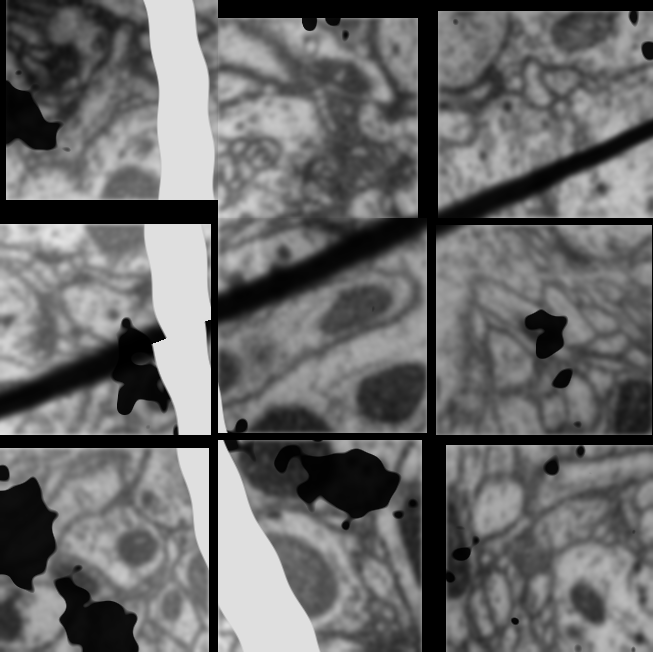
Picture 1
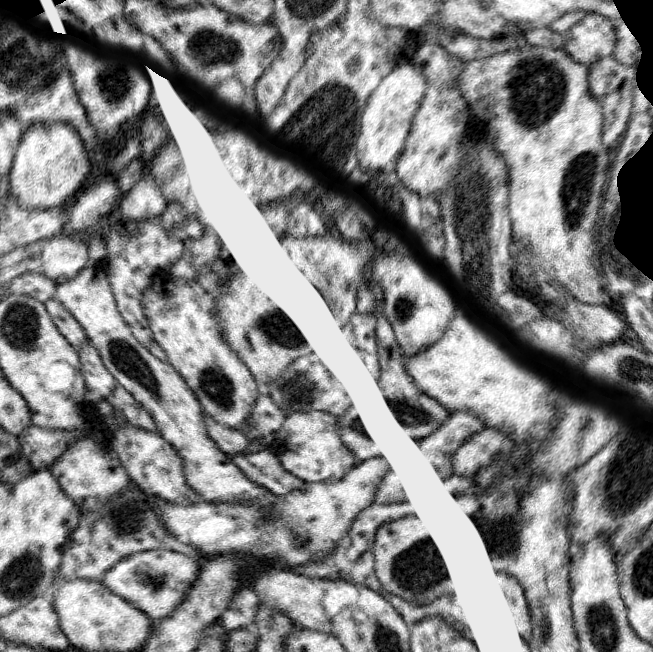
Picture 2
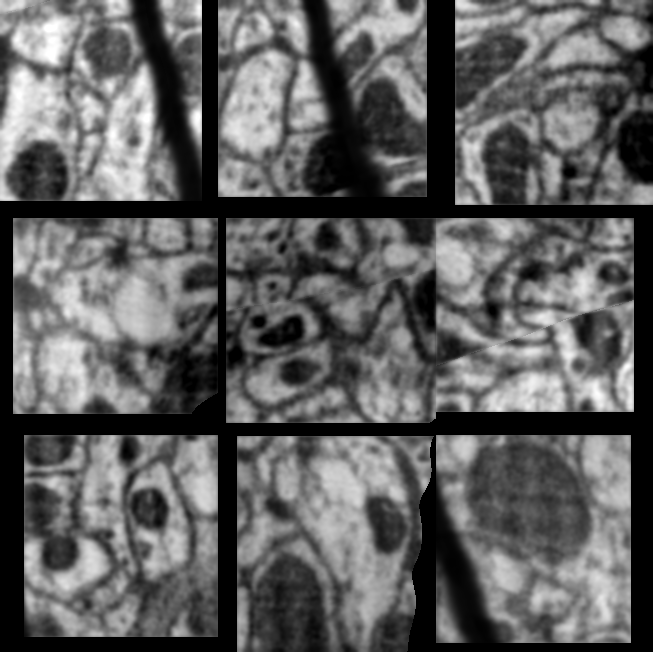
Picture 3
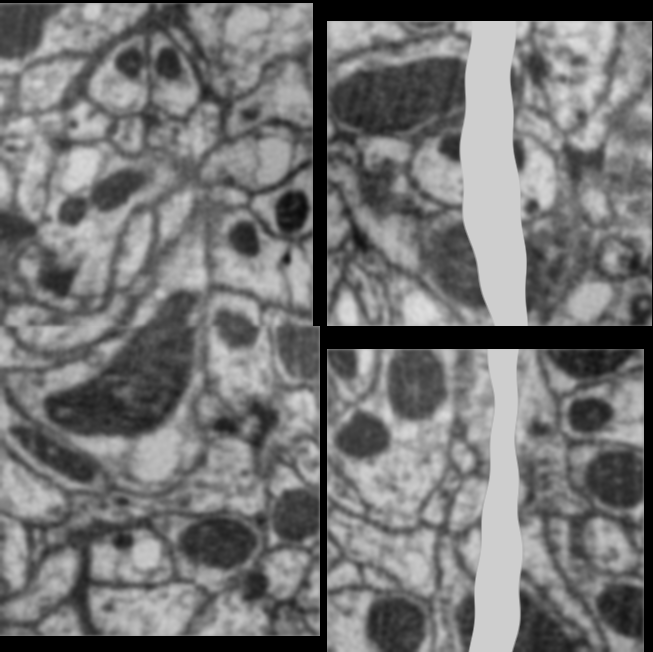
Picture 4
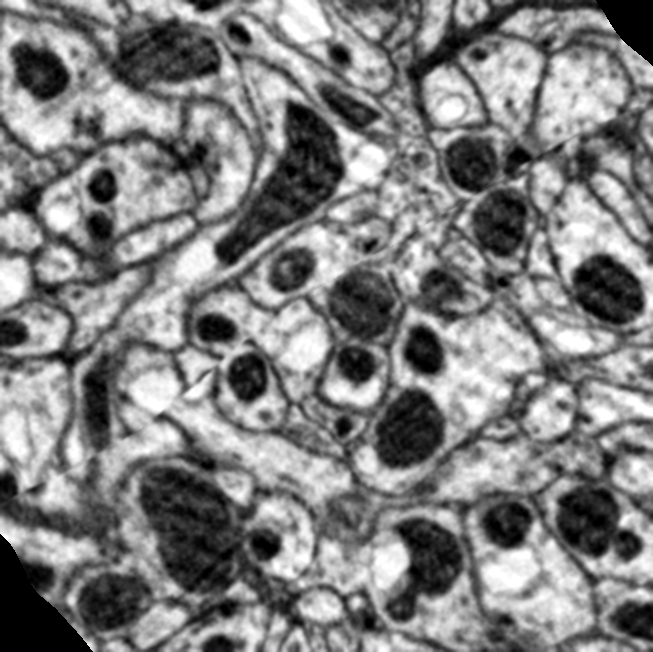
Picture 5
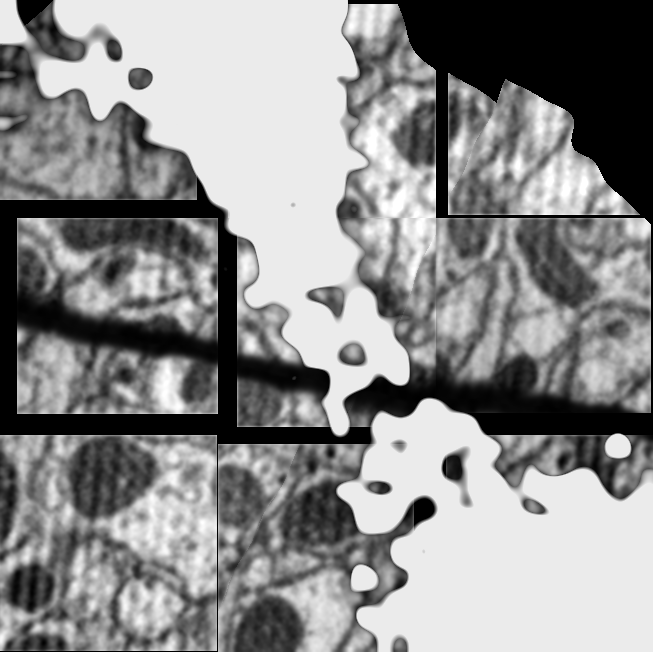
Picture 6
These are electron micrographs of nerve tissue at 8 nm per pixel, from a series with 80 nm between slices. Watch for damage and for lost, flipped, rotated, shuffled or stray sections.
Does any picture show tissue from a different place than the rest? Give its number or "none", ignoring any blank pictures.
1

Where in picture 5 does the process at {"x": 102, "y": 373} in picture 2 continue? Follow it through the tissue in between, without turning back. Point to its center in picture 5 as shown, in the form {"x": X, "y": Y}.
{"x": 540, "y": 261}

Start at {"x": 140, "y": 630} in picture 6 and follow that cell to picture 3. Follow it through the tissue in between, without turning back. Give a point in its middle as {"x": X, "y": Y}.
{"x": 629, "y": 33}

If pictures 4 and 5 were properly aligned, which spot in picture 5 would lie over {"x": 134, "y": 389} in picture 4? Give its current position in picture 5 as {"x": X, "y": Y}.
{"x": 307, "y": 181}

